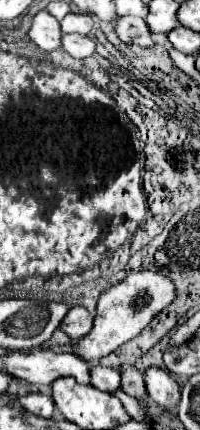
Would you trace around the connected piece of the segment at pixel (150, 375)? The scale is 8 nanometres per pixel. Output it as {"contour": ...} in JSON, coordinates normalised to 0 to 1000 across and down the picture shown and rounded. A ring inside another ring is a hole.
{"contour":[[[795,853],[725,858],[725,900],[745,914],[745,928],[775,933],[825,956],[885,951],[895,937],[895,891],[885,881]]]}

